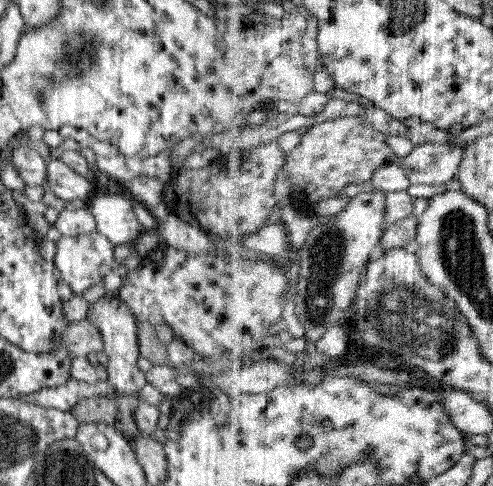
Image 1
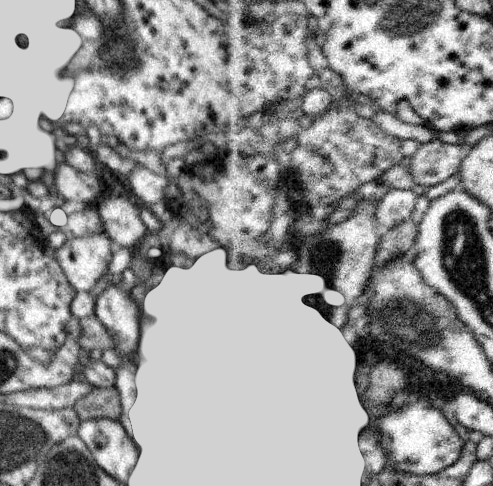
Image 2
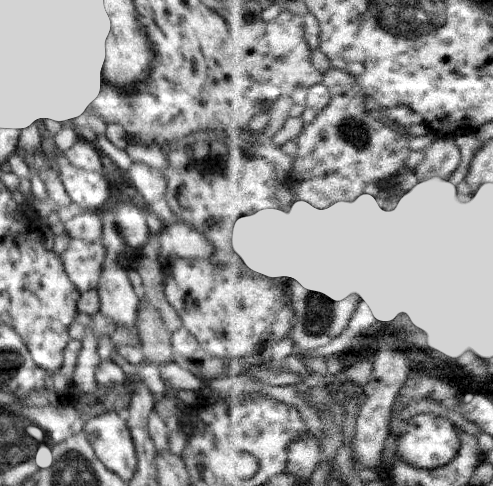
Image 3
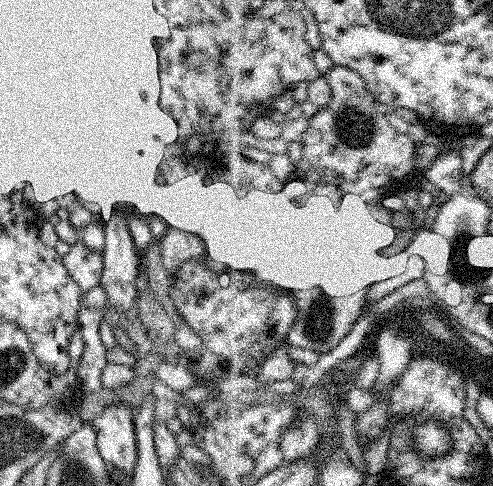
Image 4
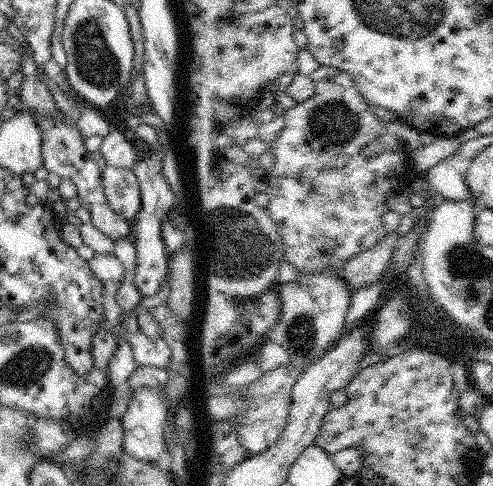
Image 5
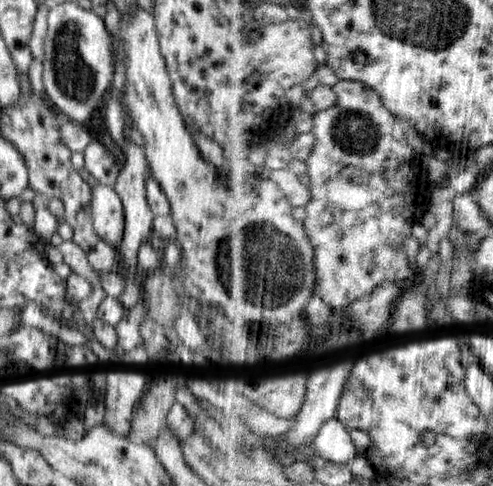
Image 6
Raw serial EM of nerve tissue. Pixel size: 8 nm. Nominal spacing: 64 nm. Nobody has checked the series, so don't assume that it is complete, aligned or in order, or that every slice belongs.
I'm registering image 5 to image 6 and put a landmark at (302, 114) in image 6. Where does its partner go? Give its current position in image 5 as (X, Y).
(278, 100)

